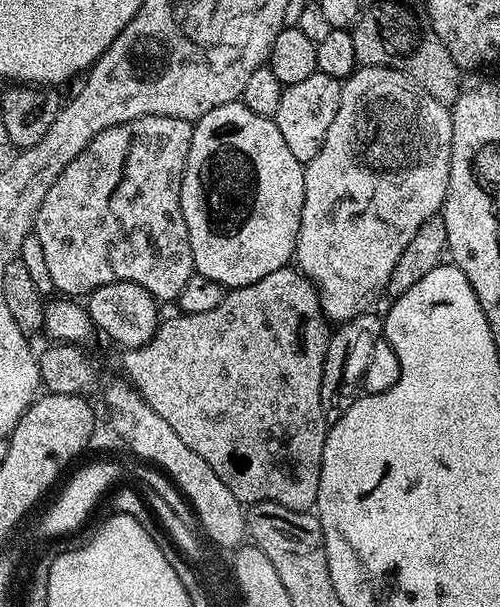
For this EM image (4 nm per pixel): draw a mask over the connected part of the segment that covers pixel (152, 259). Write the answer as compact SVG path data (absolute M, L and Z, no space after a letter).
M143 116L110 126L97 134L86 150L58 174L54 186L42 198L34 229L38 242L42 242L42 254L57 293L84 298L108 283L129 280L144 287L157 301L179 301L182 286L190 282L194 271L180 201L193 127L193 121L169 116Z

